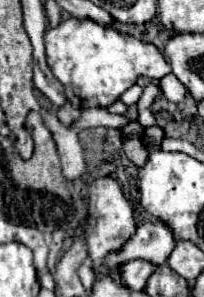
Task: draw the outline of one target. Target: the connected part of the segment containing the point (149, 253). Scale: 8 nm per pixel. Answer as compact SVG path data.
M167 221L143 223L121 251L107 255L107 265L117 267L131 259L147 259L155 265L161 265L169 259L173 247L175 235Z

